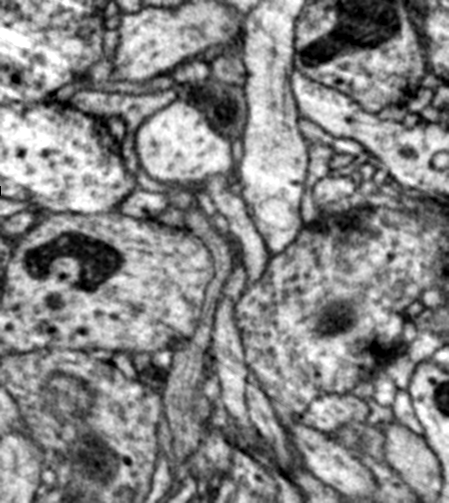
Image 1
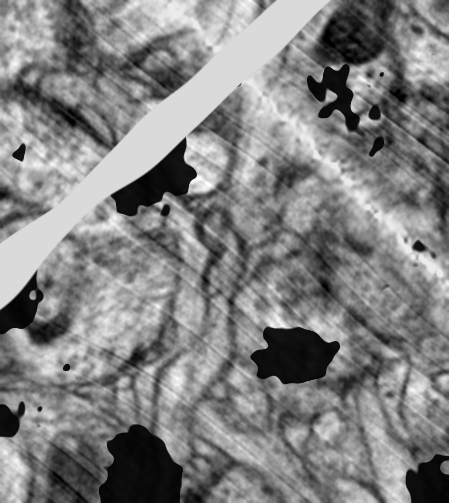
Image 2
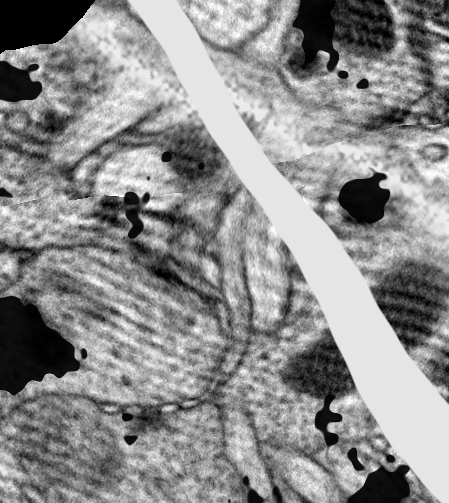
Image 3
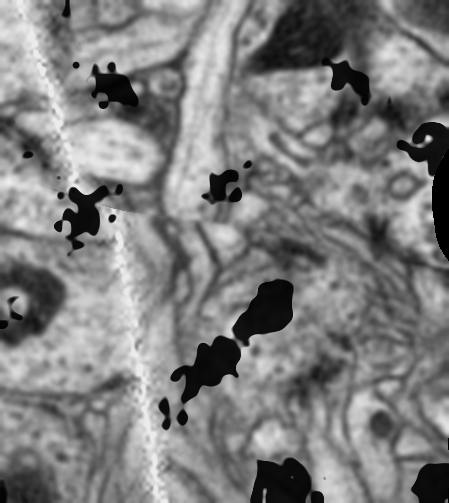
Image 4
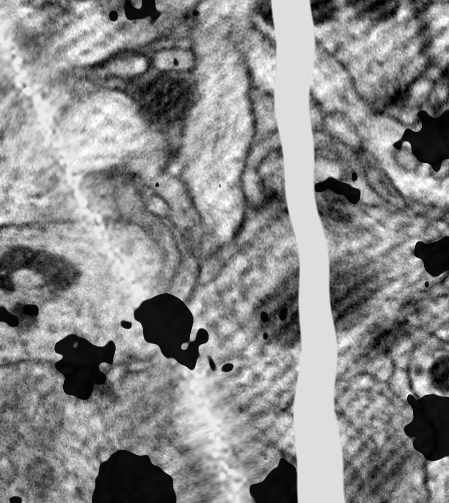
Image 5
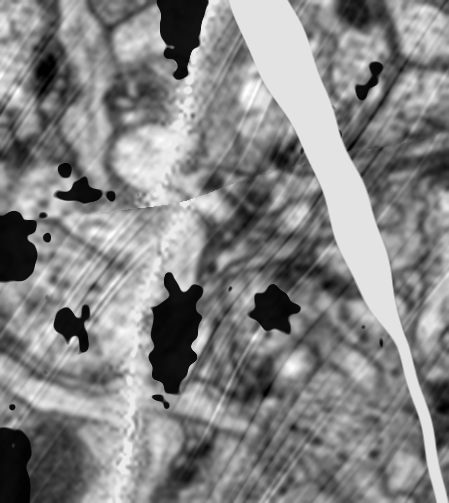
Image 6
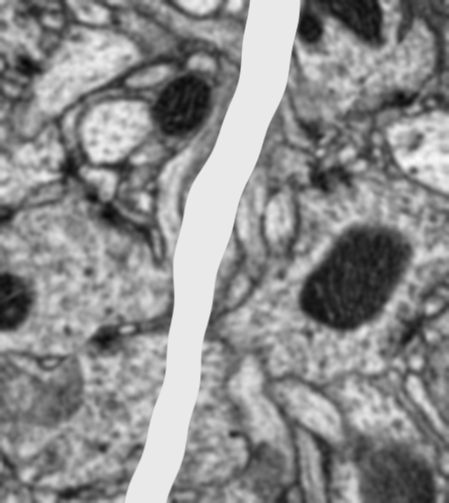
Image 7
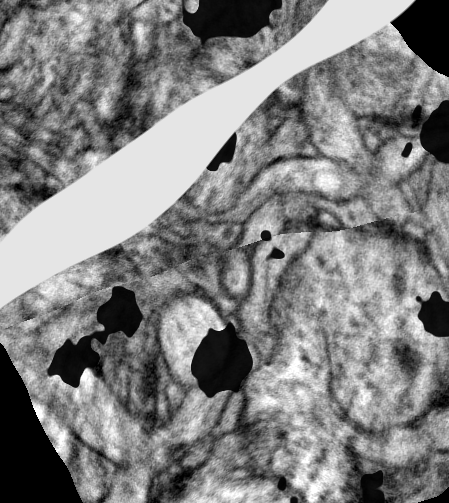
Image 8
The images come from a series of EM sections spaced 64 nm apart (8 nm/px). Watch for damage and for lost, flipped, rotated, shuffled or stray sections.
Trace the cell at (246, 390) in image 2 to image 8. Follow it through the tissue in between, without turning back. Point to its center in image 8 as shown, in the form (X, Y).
(281, 143)

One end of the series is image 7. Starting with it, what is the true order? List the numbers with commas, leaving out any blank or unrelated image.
7, 3, 5, 1, 4, 2, 8, 6

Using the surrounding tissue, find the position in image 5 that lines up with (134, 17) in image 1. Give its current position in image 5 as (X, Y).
(79, 2)

